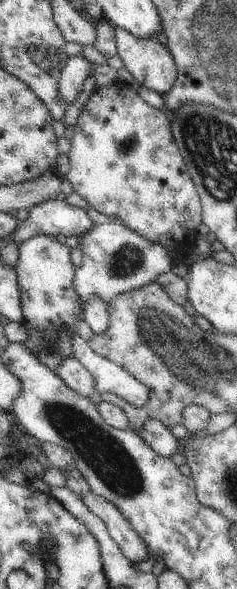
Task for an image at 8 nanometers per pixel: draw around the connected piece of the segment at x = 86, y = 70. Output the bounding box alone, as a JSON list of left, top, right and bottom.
[58,57,93,105]

